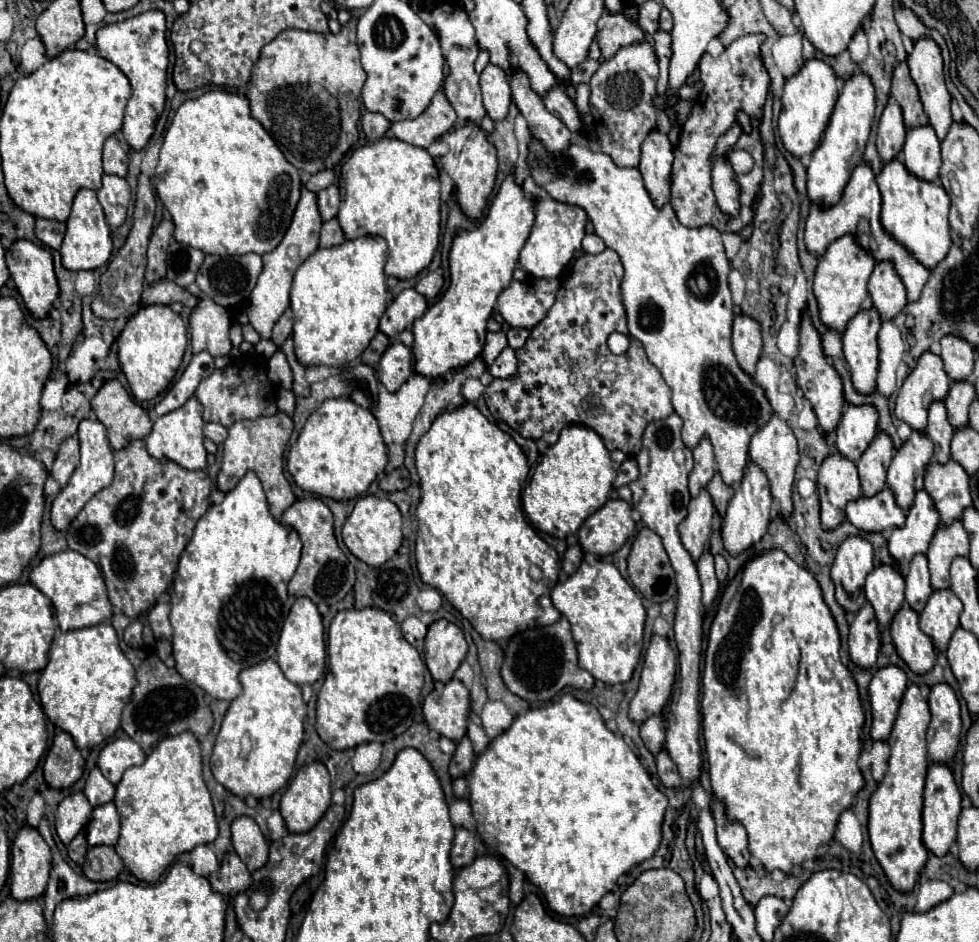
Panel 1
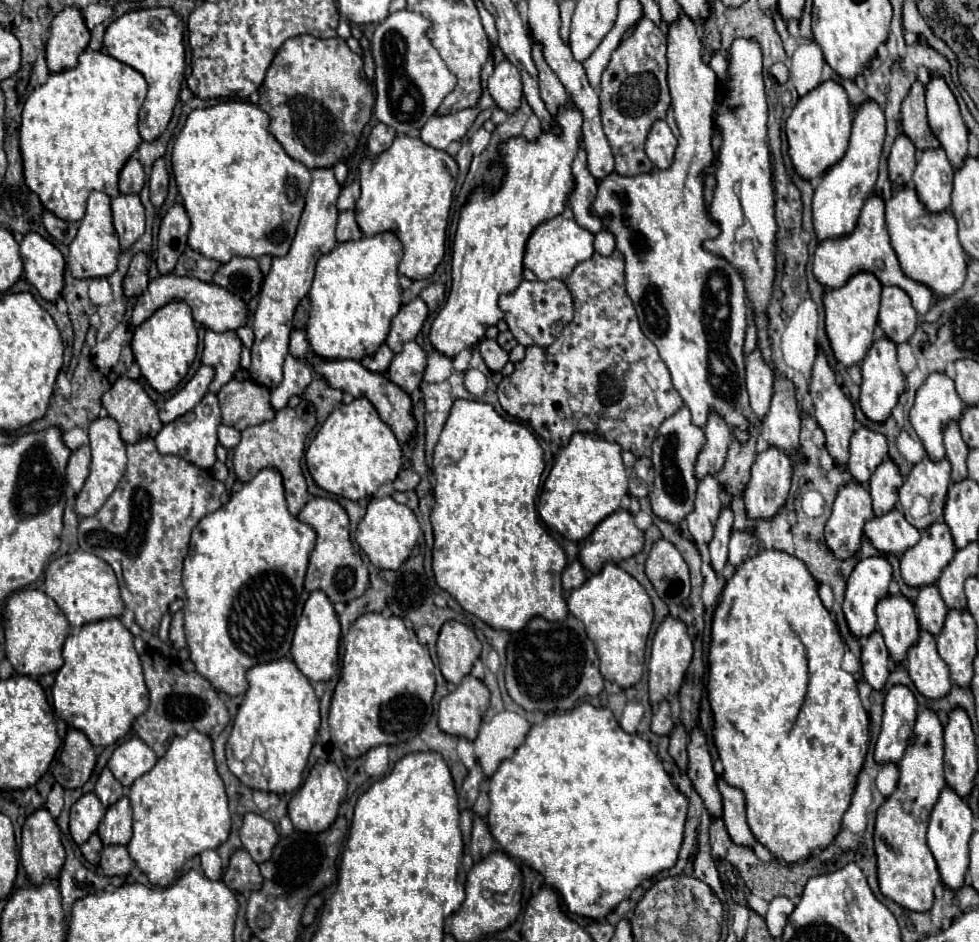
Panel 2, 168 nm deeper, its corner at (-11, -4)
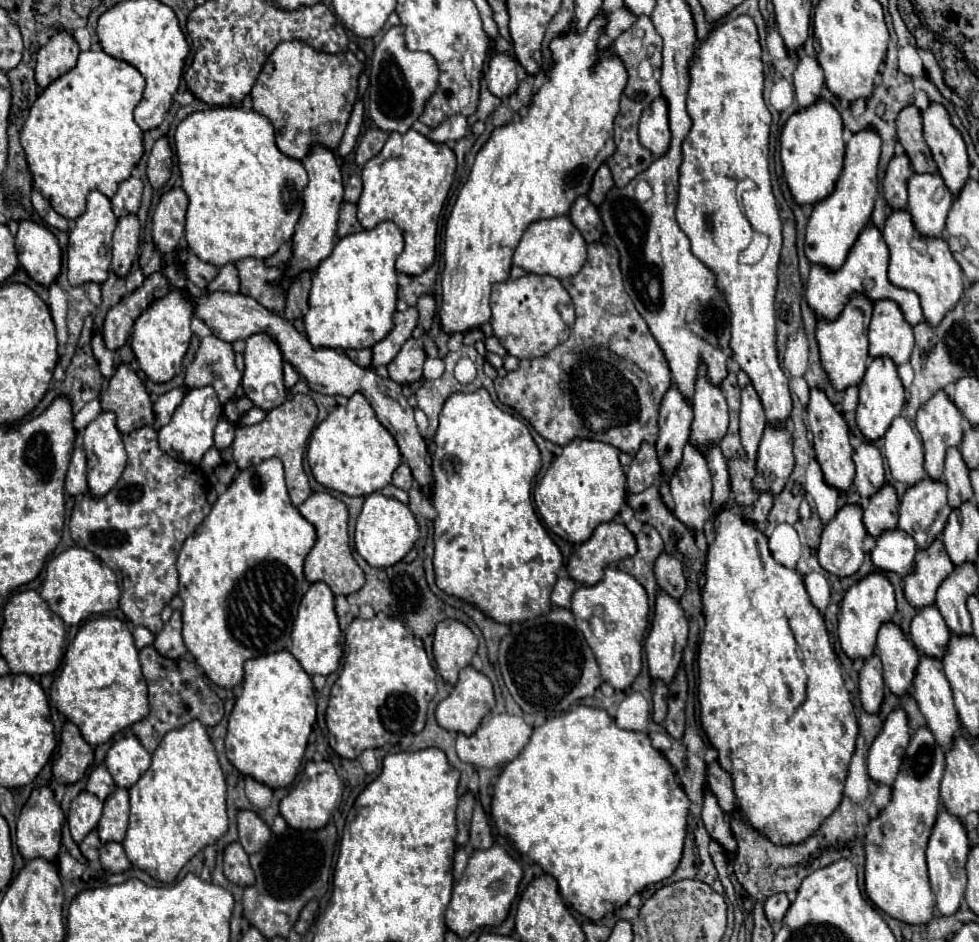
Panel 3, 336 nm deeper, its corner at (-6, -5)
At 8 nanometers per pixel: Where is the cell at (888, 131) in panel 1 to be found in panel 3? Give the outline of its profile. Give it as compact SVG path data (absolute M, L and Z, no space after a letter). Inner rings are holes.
M894 155L888 163L886 177L882 181L884 197L890 203L892 209L904 209L906 207L906 181L912 175L912 165L908 155Z

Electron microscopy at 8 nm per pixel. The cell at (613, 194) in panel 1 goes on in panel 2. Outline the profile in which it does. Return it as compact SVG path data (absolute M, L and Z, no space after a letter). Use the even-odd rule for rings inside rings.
M683 12L675 22L669 24L667 32L667 80L671 90L671 106L667 110L665 122L673 130L679 150L673 164L667 170L653 168L639 176L619 176L609 174L601 184L597 198L593 202L593 212L603 220L605 230L609 230L617 240L617 250L625 256L625 282L627 294L637 310L641 330L657 346L661 358L665 360L673 386L681 394L683 402L691 410L693 424L705 426L711 408L715 408L727 424L733 428L733 436L741 442L747 440L747 418L743 410L749 408L749 396L745 388L745 362L743 362L743 340L747 326L747 304L745 288L739 272L727 264L727 260L701 248L703 240L715 238L719 228L707 218L703 200L703 168L713 160L713 104L717 90L715 72L701 60L701 38L697 36L695 22Z

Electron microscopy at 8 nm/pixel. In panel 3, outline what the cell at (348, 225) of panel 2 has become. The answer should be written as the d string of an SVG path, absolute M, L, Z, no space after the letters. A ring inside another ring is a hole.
M342 203L340 217L338 217L338 237L346 237L358 231L362 231L362 225L356 219L356 205Z

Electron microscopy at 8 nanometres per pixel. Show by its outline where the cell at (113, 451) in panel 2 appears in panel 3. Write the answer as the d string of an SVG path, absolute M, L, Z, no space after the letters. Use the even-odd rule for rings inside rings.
M102 411L86 429L84 429L84 451L88 457L88 489L94 499L104 497L120 479L126 467L126 451L122 445L122 435L116 429L114 413Z

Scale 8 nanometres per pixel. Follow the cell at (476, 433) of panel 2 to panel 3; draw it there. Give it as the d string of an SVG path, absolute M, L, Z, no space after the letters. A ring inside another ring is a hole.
M486 389L454 393L446 399L432 453L432 503L438 513L434 521L436 585L444 593L476 605L486 617L504 625L550 613L550 595L562 565L560 549L548 537L532 507L530 495L540 465L540 451L528 427L514 415L498 409Z

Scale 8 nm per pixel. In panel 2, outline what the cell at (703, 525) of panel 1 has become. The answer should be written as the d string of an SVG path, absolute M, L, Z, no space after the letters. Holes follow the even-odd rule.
M715 476L697 480L697 496L691 514L687 514L687 530L695 544L707 544L713 538L713 528L721 512L721 484Z

